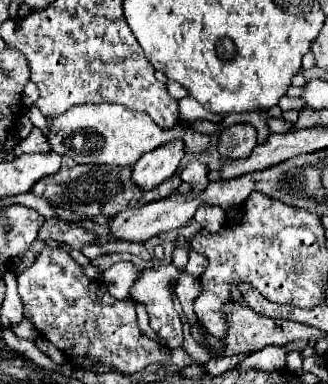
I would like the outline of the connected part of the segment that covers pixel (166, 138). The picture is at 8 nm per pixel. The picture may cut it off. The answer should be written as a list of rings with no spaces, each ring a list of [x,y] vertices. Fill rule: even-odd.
[[[82,104],[70,108],[70,112],[54,118],[50,122],[48,142],[54,152],[70,156],[74,162],[86,164],[114,164],[114,166],[134,166],[144,152],[152,152],[162,144],[182,140],[184,152],[198,156],[212,146],[208,134],[194,132],[188,124],[178,122],[174,128],[160,128],[146,112],[128,110],[118,104]]]

